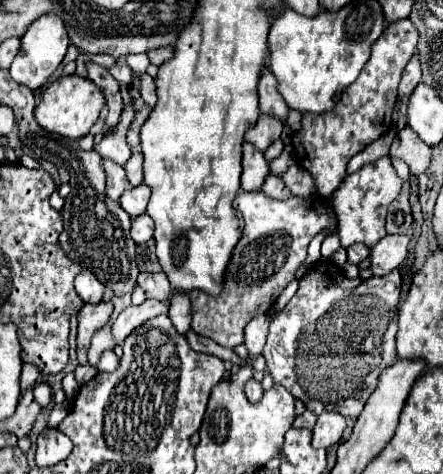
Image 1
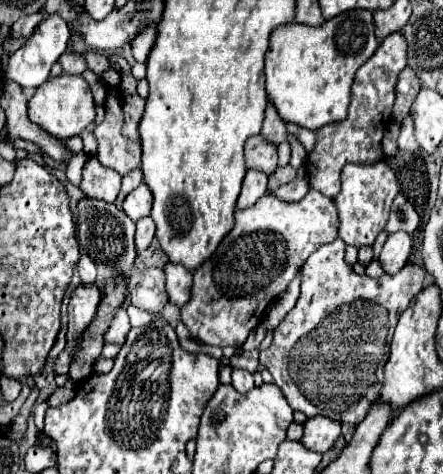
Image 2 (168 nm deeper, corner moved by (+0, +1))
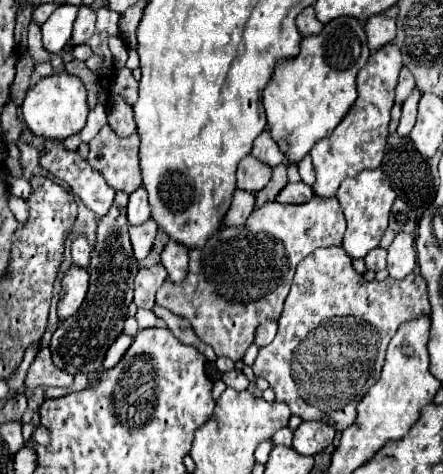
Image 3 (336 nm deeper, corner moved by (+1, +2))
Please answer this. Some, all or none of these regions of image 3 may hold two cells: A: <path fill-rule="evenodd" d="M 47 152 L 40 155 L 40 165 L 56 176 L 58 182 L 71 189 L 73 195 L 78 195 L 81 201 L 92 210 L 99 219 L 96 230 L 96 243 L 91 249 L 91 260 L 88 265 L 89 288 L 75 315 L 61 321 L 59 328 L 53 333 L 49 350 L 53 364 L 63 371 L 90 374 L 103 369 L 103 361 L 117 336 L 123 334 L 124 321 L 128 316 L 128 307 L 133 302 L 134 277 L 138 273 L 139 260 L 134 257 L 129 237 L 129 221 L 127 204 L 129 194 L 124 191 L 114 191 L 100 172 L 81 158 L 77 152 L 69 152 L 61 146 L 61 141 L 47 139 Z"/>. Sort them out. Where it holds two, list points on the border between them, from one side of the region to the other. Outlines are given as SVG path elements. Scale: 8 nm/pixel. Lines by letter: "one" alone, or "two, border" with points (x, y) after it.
A: two, border (115, 191), (111, 205), (107, 212), (99, 219)

